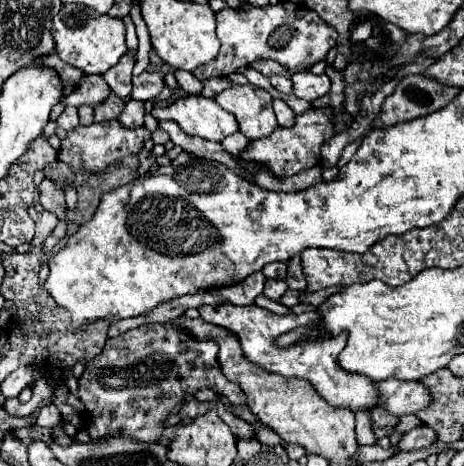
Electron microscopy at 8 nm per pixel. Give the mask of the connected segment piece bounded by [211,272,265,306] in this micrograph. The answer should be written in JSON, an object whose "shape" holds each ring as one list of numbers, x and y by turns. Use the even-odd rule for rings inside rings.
{"shape":[[257,272,257,274,249,276,247,280,243,280,241,284,211,290,211,292,235,306,247,306,247,304,253,304,253,300,263,292,263,288,265,288,265,276,263,276,263,272]]}

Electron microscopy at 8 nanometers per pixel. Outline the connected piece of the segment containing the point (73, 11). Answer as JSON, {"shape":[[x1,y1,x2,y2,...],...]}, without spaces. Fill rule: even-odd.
{"shape":[[63,4,61,12,53,18,53,38,59,58,85,74,105,74,127,52,125,24,121,18,97,14,83,4]]}

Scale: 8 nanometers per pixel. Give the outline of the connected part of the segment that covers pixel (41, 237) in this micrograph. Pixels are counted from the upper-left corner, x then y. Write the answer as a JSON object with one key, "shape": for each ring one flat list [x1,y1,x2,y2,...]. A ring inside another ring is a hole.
{"shape":[[33,202,33,204,29,206,29,216,35,220,35,238,33,238,31,244,33,244,33,246,39,246,39,244,45,242,45,238,47,238,47,236,51,234,51,230,55,228,57,218,55,218,51,212,43,210,39,202]]}

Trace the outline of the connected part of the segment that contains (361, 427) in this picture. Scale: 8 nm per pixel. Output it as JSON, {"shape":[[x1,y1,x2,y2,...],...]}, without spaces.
{"shape":[[357,412,355,414,355,420,357,420,357,426,355,426,355,432,357,432,357,442,361,446,369,444,377,444,377,438,373,434,373,428,371,428,371,418,369,418,369,412]]}

